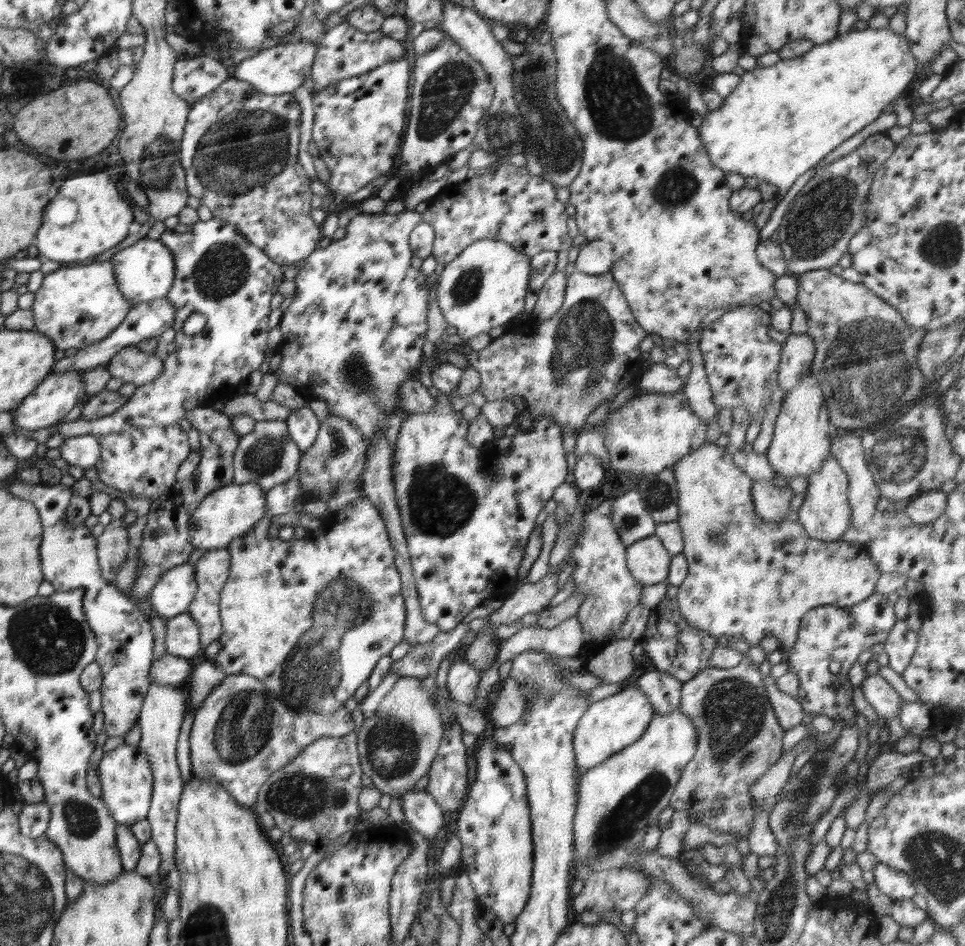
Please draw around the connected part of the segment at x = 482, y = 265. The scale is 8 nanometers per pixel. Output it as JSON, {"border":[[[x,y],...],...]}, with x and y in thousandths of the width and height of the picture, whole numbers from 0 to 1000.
{"border":[[[507,252],[490,256],[461,281],[454,294],[452,319],[454,319],[454,326],[458,328],[458,335],[463,340],[463,345],[473,347],[475,355],[483,360],[499,351],[507,352],[510,347],[516,347],[528,340],[543,327],[543,316],[547,313],[549,286],[548,271],[537,266],[528,258]]]}

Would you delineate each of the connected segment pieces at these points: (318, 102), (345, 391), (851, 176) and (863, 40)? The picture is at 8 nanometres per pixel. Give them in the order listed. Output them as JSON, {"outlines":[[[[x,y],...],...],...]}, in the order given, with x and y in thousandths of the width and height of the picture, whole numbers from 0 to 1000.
{"outlines":[[[[417,61],[324,98],[323,147],[331,166],[342,178],[339,196],[348,211],[358,211],[359,207],[375,201],[395,184],[407,183],[423,113],[425,73],[422,63]]],[[[418,221],[417,224],[410,226],[402,225],[371,225],[368,227],[358,240],[358,249],[344,257],[338,262],[330,262],[315,274],[315,279],[310,283],[309,291],[305,294],[307,309],[304,313],[304,318],[301,323],[293,330],[292,337],[289,340],[290,350],[292,350],[292,360],[288,366],[288,371],[292,375],[291,384],[286,390],[288,399],[287,405],[296,405],[309,411],[319,425],[323,423],[336,423],[340,430],[340,438],[350,439],[350,441],[361,441],[365,445],[365,449],[371,451],[371,456],[375,458],[379,474],[383,474],[385,468],[385,460],[390,456],[400,456],[400,440],[403,437],[408,437],[412,429],[412,409],[419,406],[419,402],[425,399],[433,397],[435,381],[437,378],[437,366],[441,359],[442,345],[442,327],[445,318],[445,308],[441,305],[442,292],[435,283],[427,283],[426,274],[428,272],[427,263],[425,262],[424,249],[427,242],[435,237],[437,227],[428,222]]],[[[917,141],[899,144],[880,163],[848,179],[827,203],[806,240],[808,259],[817,291],[859,284],[879,266],[881,253],[895,239],[895,215],[907,182],[922,167],[930,152]]],[[[901,29],[897,32],[881,34],[880,36],[868,37],[866,41],[850,48],[845,48],[838,55],[832,59],[823,62],[809,62],[802,70],[796,72],[783,71],[781,74],[773,75],[769,78],[767,88],[763,90],[761,96],[756,100],[750,103],[750,109],[742,116],[734,117],[730,123],[730,129],[724,134],[723,140],[730,156],[736,167],[736,171],[747,178],[751,183],[761,182],[775,188],[785,188],[789,191],[797,192],[805,197],[806,214],[812,209],[815,203],[819,201],[821,195],[829,188],[833,182],[845,178],[846,174],[857,164],[862,161],[867,154],[870,154],[875,149],[890,141],[897,135],[902,130],[908,128],[914,116],[920,112],[926,105],[937,97],[945,82],[947,81],[950,62],[944,57],[941,52],[941,42],[937,36],[931,37],[923,34],[920,30],[915,32],[903,32]]]]}

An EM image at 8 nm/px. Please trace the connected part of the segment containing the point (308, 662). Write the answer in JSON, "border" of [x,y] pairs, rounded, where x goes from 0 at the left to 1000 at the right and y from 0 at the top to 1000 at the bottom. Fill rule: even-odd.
{"border":[[[380,525],[369,527],[355,539],[347,542],[348,554],[339,563],[318,562],[315,569],[303,569],[295,573],[278,568],[281,556],[281,544],[275,543],[272,549],[253,568],[240,571],[234,578],[238,585],[238,607],[227,631],[227,646],[230,670],[226,679],[230,682],[225,693],[220,698],[234,709],[234,712],[253,711],[269,719],[282,735],[289,737],[305,752],[330,752],[334,756],[342,756],[350,752],[361,738],[367,736],[369,728],[381,719],[388,704],[396,693],[404,691],[408,683],[419,677],[419,661],[421,661],[420,635],[416,628],[416,611],[409,596],[409,586],[405,579],[403,568],[394,541],[380,529]]]}

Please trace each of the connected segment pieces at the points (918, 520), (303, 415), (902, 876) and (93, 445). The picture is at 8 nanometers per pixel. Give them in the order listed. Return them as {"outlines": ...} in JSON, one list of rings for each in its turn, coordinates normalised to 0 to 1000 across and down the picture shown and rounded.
{"outlines":[[[[974,517],[961,519],[937,533],[938,542],[949,555],[963,554],[981,539],[980,520]]],[[[319,426],[315,430],[301,436],[296,441],[297,452],[303,466],[311,473],[313,478],[323,471],[332,455],[332,445],[323,437]]],[[[910,912],[906,919],[906,933],[914,945],[922,947],[925,951],[944,950],[949,943],[945,928],[938,922],[928,920],[922,914]]],[[[81,460],[66,464],[62,471],[63,485],[70,493],[95,496],[104,487],[104,469],[97,460]]]]}

